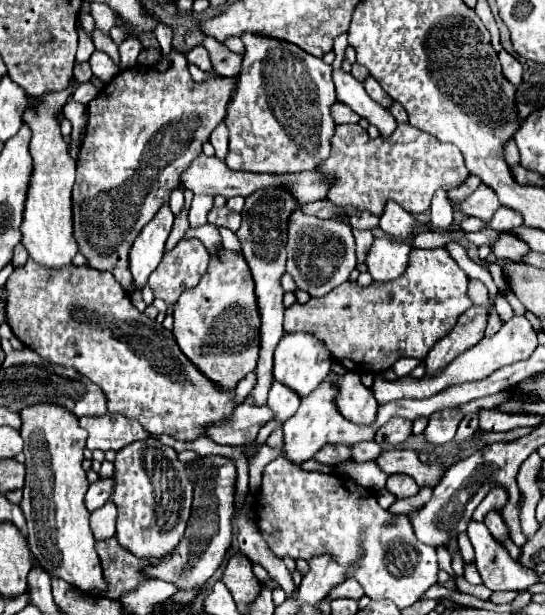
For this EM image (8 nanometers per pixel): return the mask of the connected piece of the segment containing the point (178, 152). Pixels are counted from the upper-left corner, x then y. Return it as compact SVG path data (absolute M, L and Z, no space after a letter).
M172 46L172 67L166 71L166 73L158 73L154 67L130 67L130 69L124 69L120 71L104 89L102 93L92 99L88 103L88 111L90 111L90 121L88 121L88 127L86 127L86 139L84 139L84 145L80 149L80 155L78 155L78 167L76 167L76 183L74 183L74 189L72 189L72 199L74 199L74 233L78 237L78 243L80 243L80 253L88 259L88 265L94 267L94 269L100 269L100 271L110 271L114 273L114 277L118 281L122 281L122 287L128 291L126 283L130 281L130 269L128 269L128 251L130 251L130 245L134 241L134 237L142 231L142 227L146 223L150 223L154 219L154 215L158 213L158 209L162 205L168 203L170 195L174 189L180 189L182 187L182 173L190 167L190 163L202 153L202 143L208 141L212 129L224 119L226 115L226 105L230 101L230 91L232 91L232 85L234 85L234 79L232 77L216 77L216 79L208 79L208 81L202 81L202 83L194 83L190 73L188 73L188 63L184 59L184 55Z

